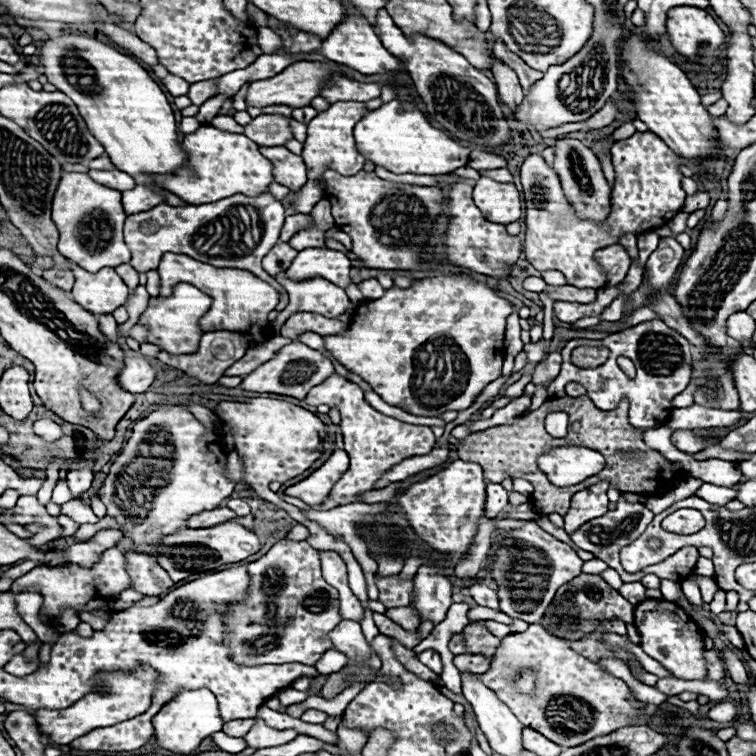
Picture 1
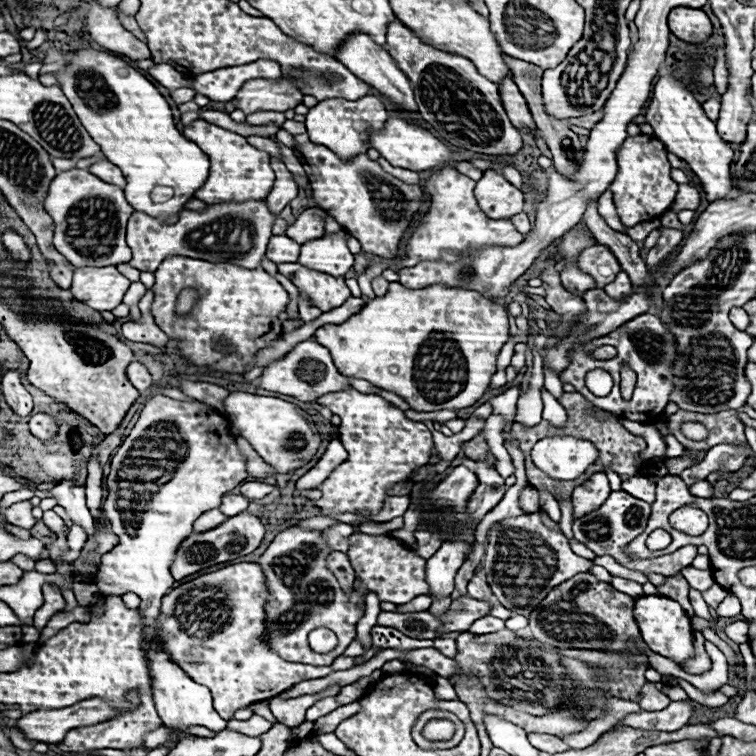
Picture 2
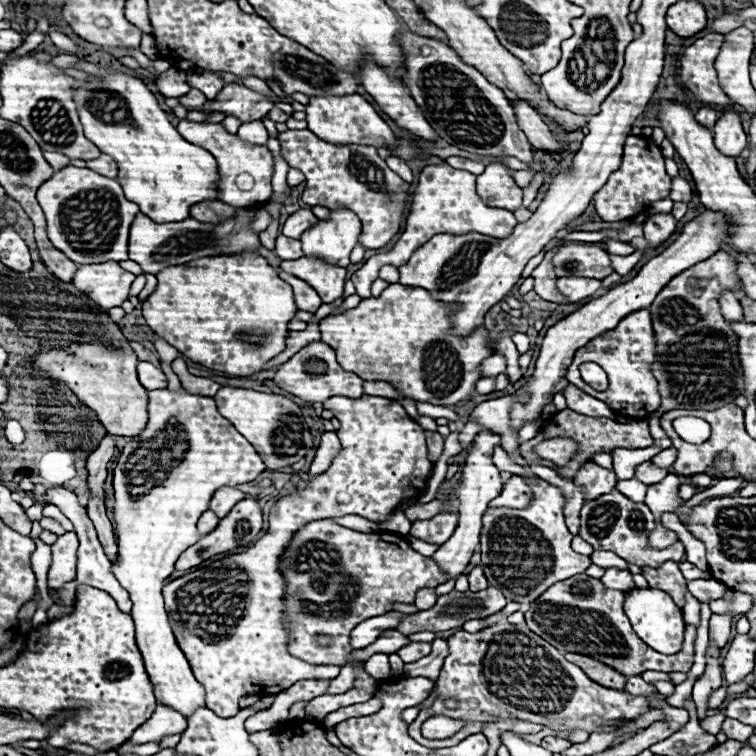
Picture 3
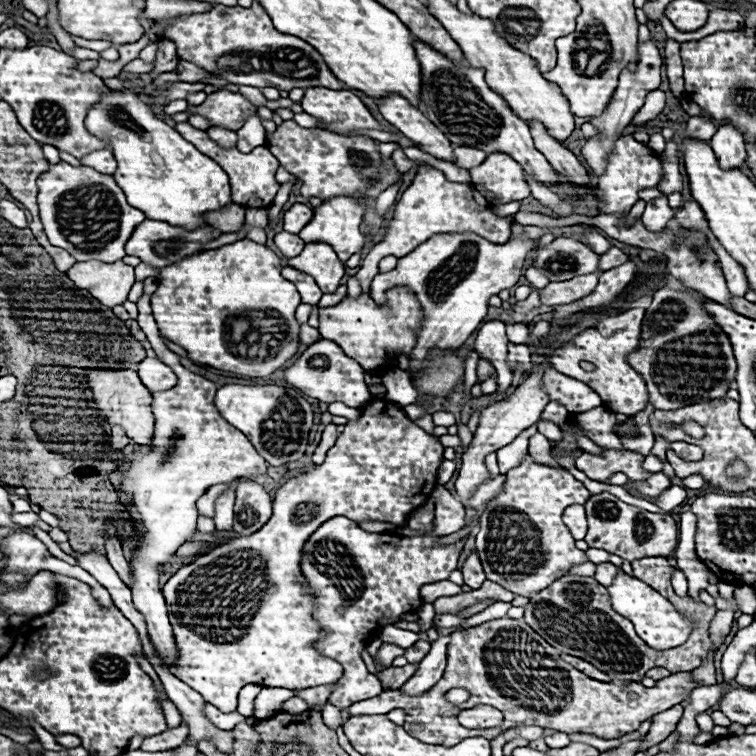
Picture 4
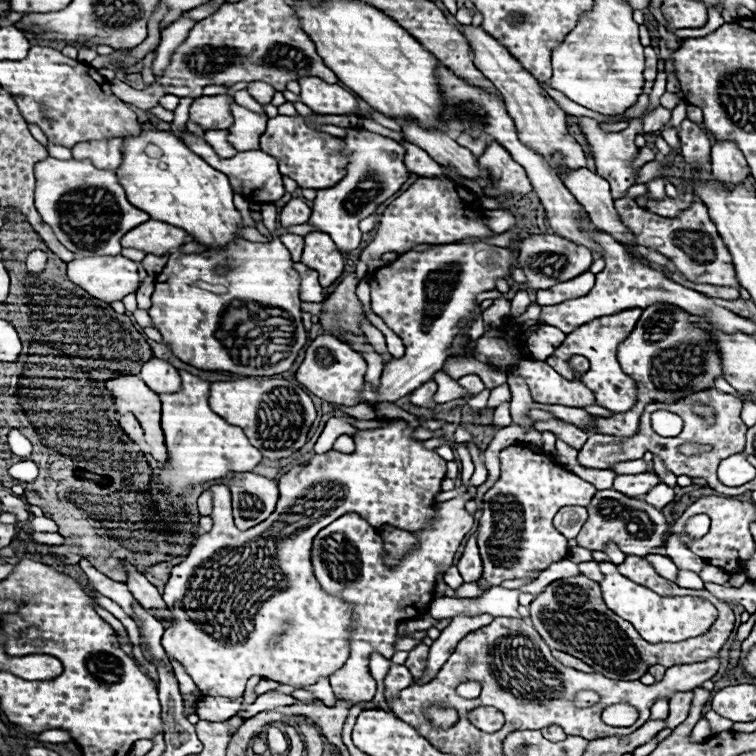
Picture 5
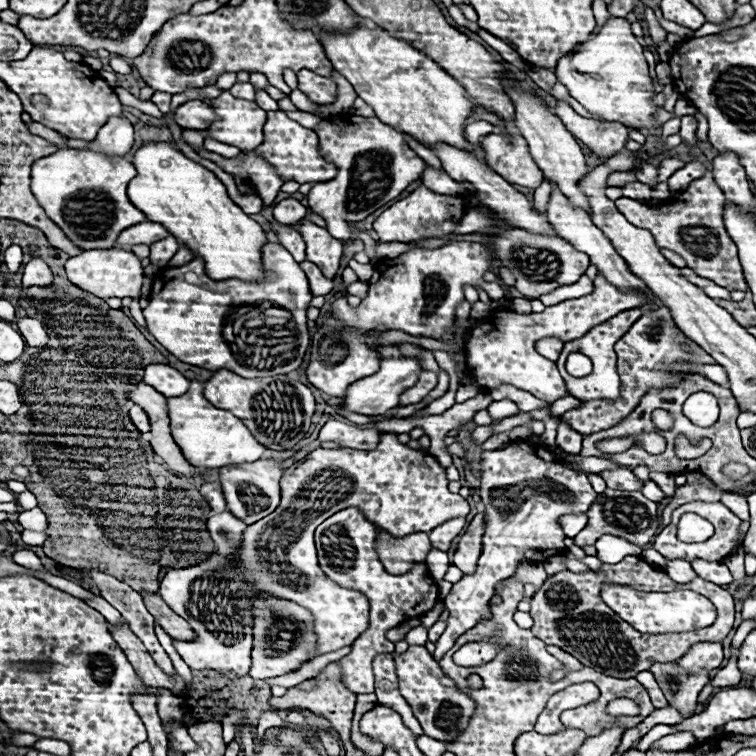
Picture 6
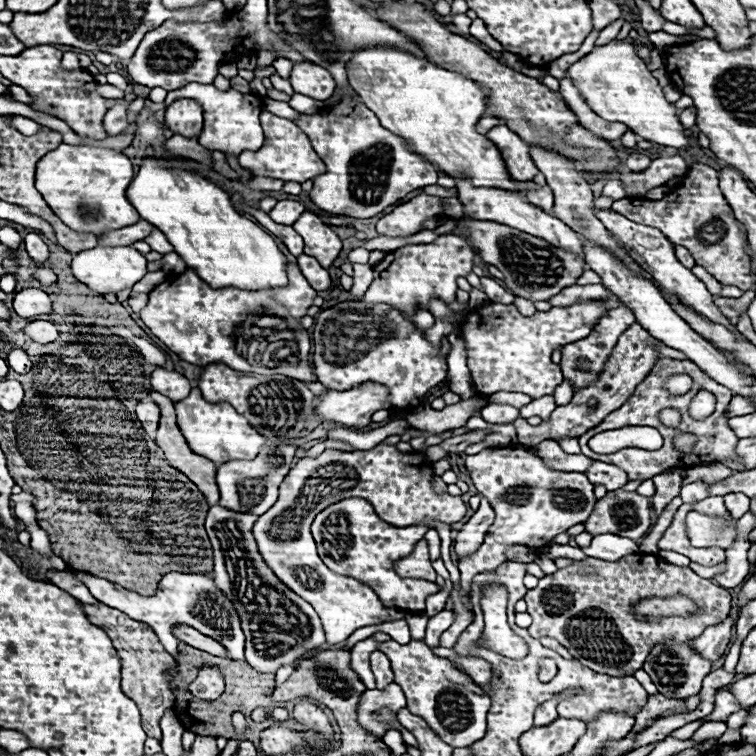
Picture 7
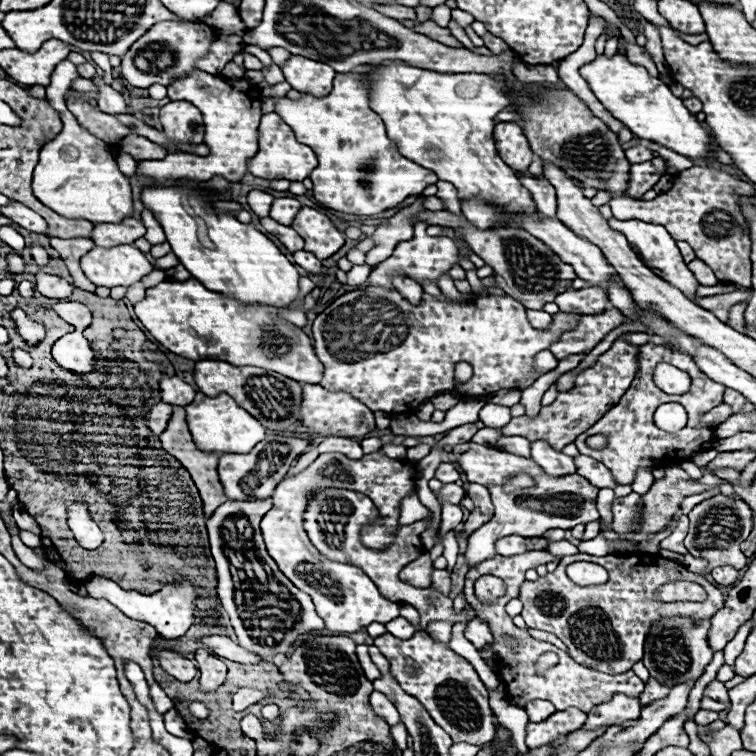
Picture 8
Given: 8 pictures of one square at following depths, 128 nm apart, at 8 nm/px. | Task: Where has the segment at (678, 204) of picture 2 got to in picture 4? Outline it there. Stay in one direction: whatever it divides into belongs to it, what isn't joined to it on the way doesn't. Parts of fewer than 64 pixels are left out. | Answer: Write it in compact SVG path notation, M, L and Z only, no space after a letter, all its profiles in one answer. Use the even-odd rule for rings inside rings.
M670 140L666 142L666 150L664 154L668 156L668 160L664 160L664 180L658 184L658 190L664 192L666 196L672 192L682 192L682 174L678 172L678 156L676 156L676 142Z

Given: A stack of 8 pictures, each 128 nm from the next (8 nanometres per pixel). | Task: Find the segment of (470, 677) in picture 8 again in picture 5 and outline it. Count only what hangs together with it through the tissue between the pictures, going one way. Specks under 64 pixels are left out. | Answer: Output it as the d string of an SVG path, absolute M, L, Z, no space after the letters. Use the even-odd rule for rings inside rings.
M418 644L414 650L410 650L408 660L406 660L406 668L412 672L414 680L418 678L418 674L422 672L422 666L426 666L426 654L428 654L428 646L426 644ZM432 706L430 710L426 710L426 718L434 724L434 726L452 726L456 720L458 720L458 714L456 710L444 710L444 708L436 708Z

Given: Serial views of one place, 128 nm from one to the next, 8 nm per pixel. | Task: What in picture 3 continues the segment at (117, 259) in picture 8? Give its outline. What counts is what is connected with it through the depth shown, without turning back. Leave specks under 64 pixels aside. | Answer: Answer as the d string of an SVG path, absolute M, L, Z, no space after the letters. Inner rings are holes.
M118 262L104 264L82 264L74 274L74 288L94 300L102 310L110 310L128 300L130 284L134 274L120 268Z

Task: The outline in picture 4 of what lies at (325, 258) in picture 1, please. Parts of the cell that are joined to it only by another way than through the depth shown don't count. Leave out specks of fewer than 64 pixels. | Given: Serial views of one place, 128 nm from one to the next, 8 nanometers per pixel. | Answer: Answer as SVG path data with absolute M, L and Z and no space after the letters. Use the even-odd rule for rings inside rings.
M330 198L330 202L322 202L322 206L314 210L312 220L302 228L302 232L298 236L306 244L324 242L324 244L332 246L334 252L338 254L338 258L342 262L346 262L352 254L360 252L362 246L364 246L364 236L360 234L362 212L364 212L364 204L360 204L360 202L352 200L352 198Z

